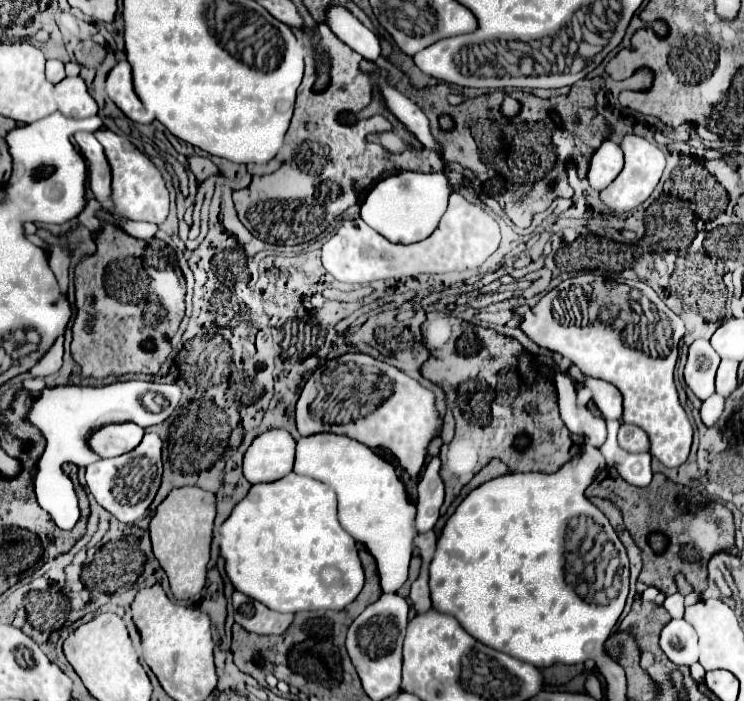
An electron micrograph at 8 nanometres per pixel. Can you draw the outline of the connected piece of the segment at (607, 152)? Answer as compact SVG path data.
M605 140L591 156L587 180L589 180L591 188L603 190L605 186L609 186L615 180L615 176L619 174L621 168L623 168L621 148L615 142Z

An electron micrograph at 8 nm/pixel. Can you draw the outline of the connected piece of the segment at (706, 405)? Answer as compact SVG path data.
M713 394L713 396L709 396L703 404L701 404L701 420L703 420L703 424L705 426L713 426L715 424L715 420L721 416L721 412L723 412L723 396L719 396L719 394Z

